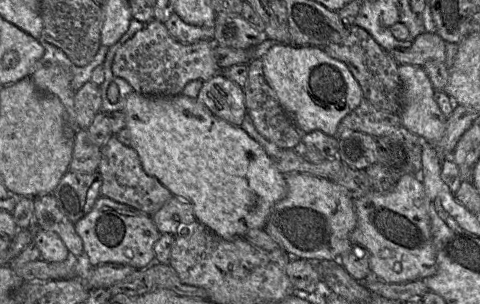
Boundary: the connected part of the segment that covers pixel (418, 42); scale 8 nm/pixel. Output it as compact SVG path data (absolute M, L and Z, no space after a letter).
M424 32L414 39L411 47L394 49L390 55L399 65L423 67L429 61L445 62L446 42L438 33Z

